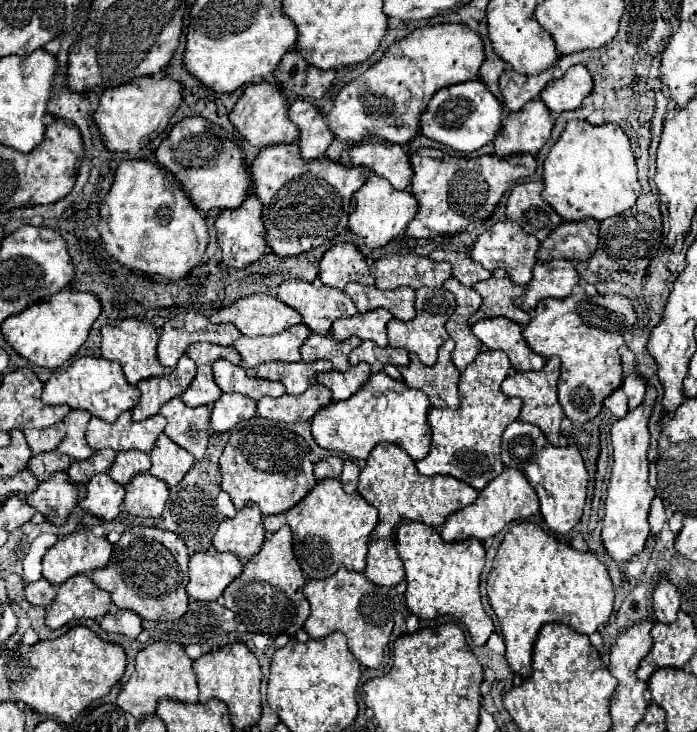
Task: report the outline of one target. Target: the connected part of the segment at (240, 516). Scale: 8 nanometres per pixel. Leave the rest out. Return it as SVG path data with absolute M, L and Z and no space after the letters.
M255 504L241 508L235 518L225 518L213 536L213 548L219 552L233 552L247 562L261 550L265 538L261 518L263 516Z

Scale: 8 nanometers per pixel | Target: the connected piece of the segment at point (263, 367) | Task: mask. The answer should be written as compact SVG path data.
M317 360L317 362L265 362L255 368L251 368L249 376L259 376L267 380L279 380L285 384L287 394L301 394L305 388L315 384L317 372L327 372L333 366L329 360Z

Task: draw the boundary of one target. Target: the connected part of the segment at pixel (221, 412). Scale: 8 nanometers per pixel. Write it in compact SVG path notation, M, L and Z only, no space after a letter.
M231 392L231 394L223 394L215 404L213 404L213 412L211 412L211 428L215 432L227 432L233 426L237 426L243 420L249 420L255 416L257 410L257 402L253 402L253 398Z

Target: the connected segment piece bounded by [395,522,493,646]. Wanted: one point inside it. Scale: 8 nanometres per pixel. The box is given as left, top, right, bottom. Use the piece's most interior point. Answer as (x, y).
(442, 577)

